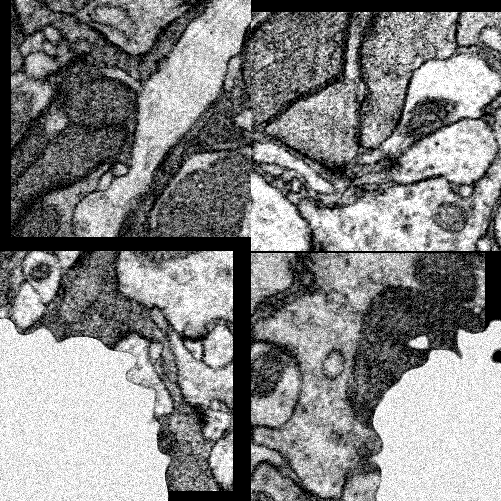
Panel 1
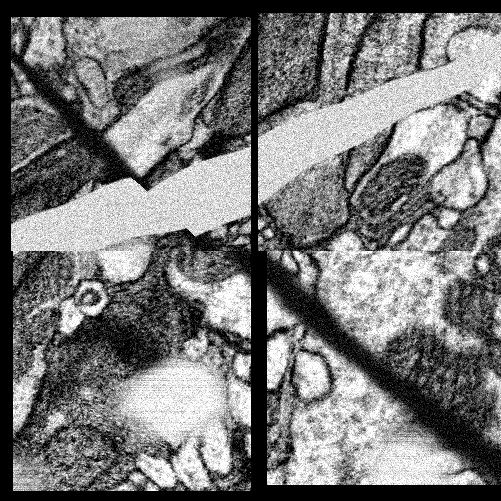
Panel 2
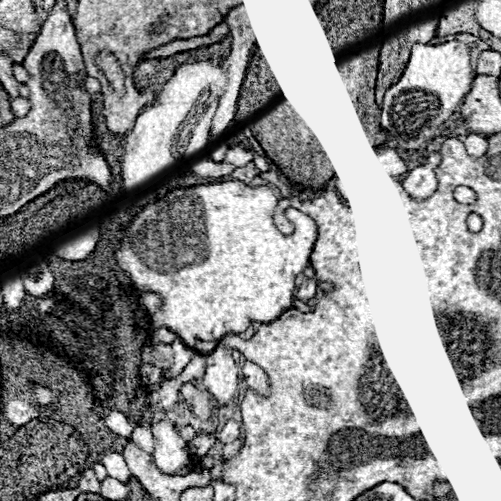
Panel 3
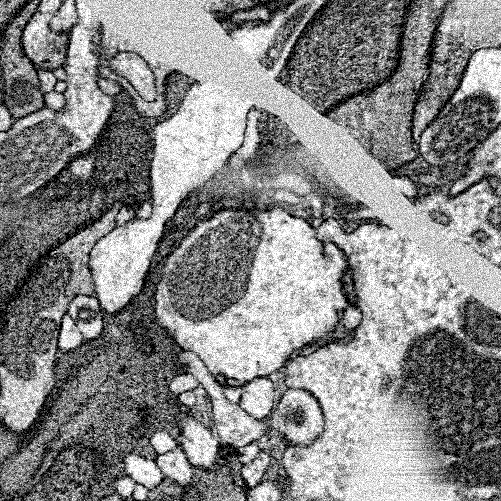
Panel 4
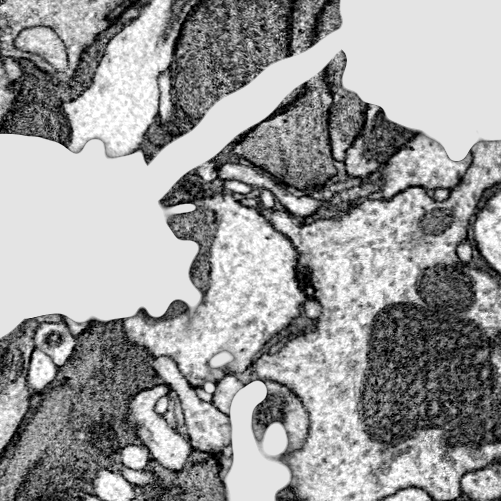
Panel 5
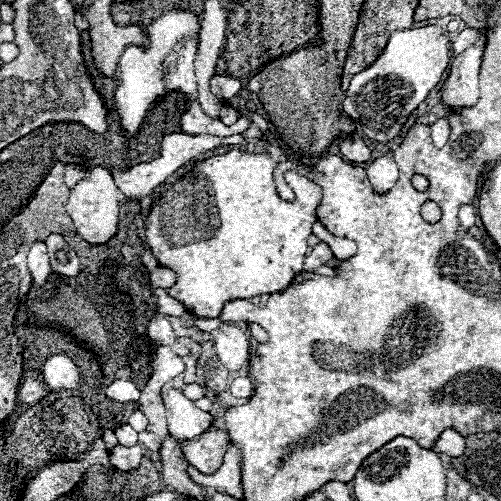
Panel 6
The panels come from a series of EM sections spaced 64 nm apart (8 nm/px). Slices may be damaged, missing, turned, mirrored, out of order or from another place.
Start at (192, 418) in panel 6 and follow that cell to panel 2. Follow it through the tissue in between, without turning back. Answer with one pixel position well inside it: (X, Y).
(217, 446)

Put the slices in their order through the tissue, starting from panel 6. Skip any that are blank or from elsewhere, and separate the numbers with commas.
6, 3, 2, 4, 5, 1

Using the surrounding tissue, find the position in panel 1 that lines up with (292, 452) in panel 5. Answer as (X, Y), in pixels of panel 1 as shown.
(277, 422)

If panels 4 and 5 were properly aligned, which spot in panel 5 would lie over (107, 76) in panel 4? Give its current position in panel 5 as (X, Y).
(20, 55)

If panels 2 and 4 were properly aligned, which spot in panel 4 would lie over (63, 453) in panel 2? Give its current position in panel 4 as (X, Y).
(72, 464)

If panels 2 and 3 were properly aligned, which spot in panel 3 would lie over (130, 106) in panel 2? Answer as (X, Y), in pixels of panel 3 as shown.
(148, 99)

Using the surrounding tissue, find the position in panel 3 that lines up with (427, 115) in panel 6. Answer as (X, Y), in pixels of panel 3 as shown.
(459, 133)

